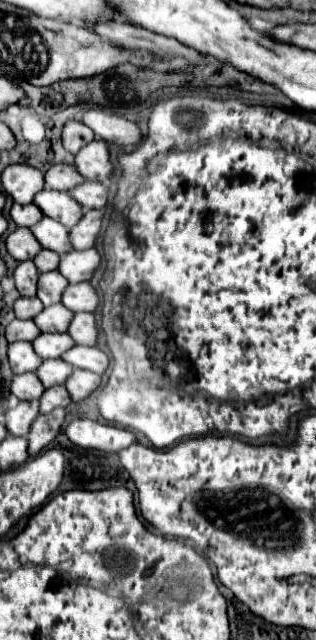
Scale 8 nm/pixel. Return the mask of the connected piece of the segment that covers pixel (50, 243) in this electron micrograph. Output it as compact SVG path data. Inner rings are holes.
M44 216L36 226L32 226L32 234L44 248L52 252L64 254L72 250L72 244L68 244L68 228L48 216Z

